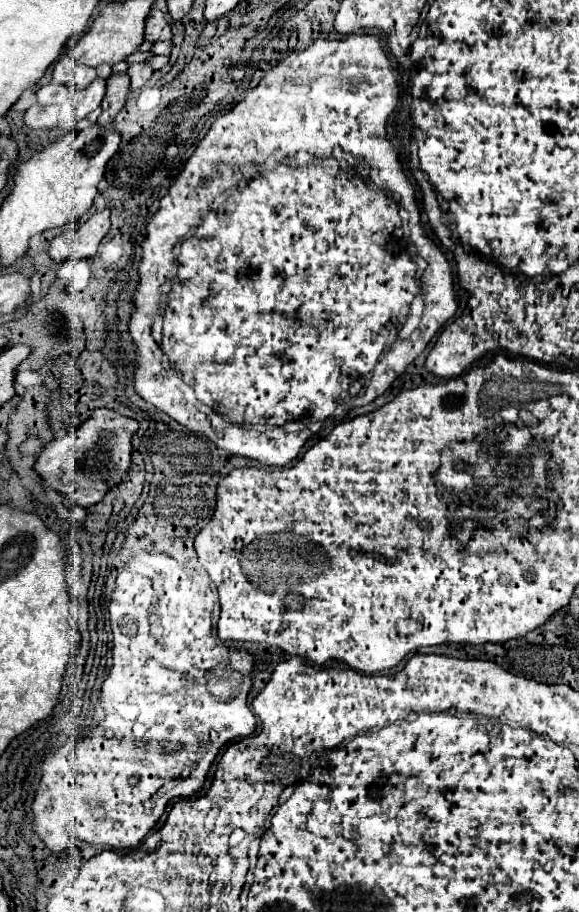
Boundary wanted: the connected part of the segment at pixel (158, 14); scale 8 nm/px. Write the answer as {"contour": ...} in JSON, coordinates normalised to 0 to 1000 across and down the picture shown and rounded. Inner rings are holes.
{"contour":[[[261,10],[257,16],[254,16],[254,30],[250,30],[250,36],[254,36],[254,45],[285,45],[285,43],[295,43],[299,41],[299,34],[295,34],[295,25],[285,21],[282,12],[275,10]]]}

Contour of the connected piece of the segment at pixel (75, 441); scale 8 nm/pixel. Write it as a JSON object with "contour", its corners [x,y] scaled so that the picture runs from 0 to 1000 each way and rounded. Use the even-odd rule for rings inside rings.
{"contour":[[[171,446],[161,455],[140,464],[136,468],[123,470],[112,479],[92,481],[60,505],[60,516],[74,523],[78,532],[112,543],[123,554],[157,556],[171,552],[185,538],[202,534],[226,514],[226,479],[237,475],[240,462],[216,457],[202,451]]]}

